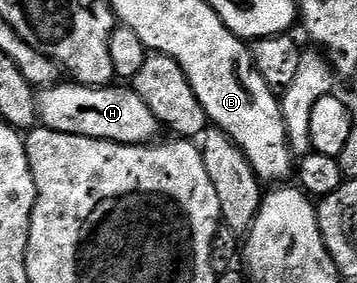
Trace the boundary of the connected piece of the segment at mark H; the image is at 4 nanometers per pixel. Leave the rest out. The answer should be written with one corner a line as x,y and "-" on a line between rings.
60,83
40,89
37,93
37,121
42,128
61,131
65,135
81,135
102,141
116,141
122,145
145,145
156,140
161,133
157,115
149,111
145,99
135,93
134,88
115,89
116,87
96,87
78,83

